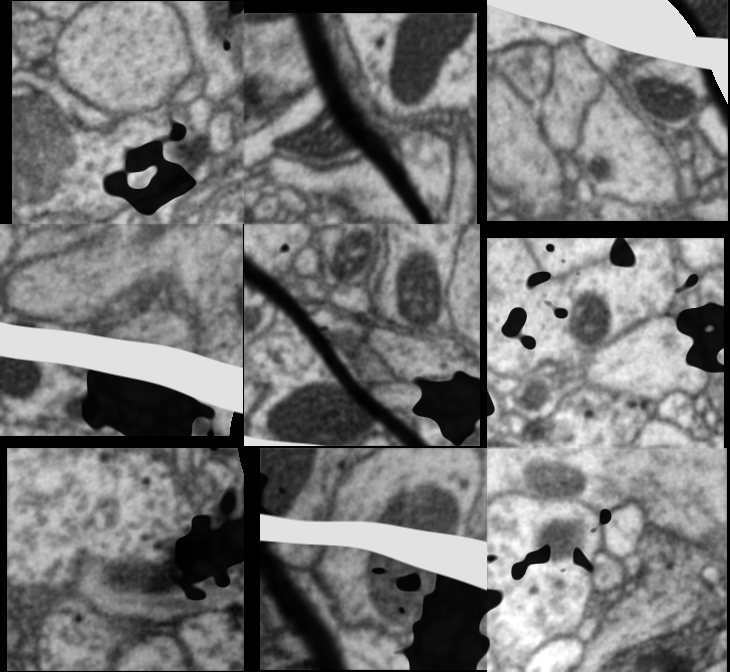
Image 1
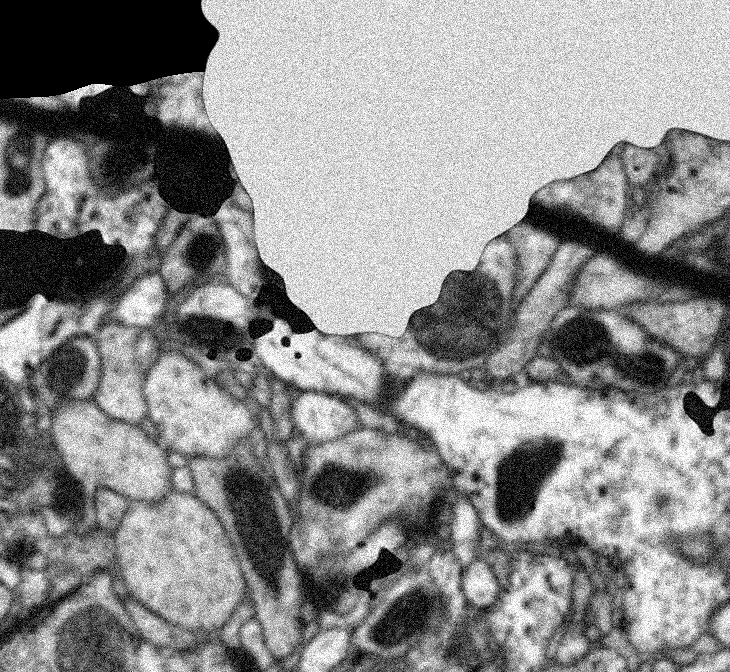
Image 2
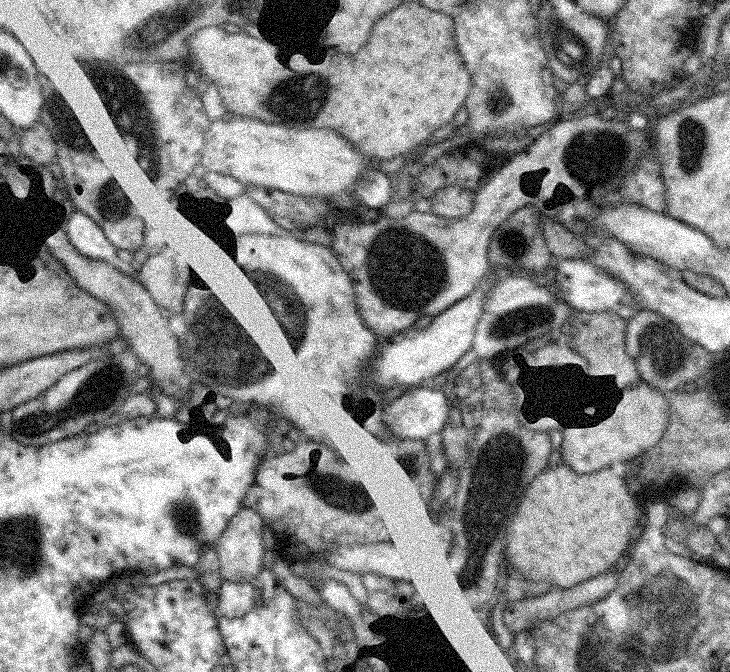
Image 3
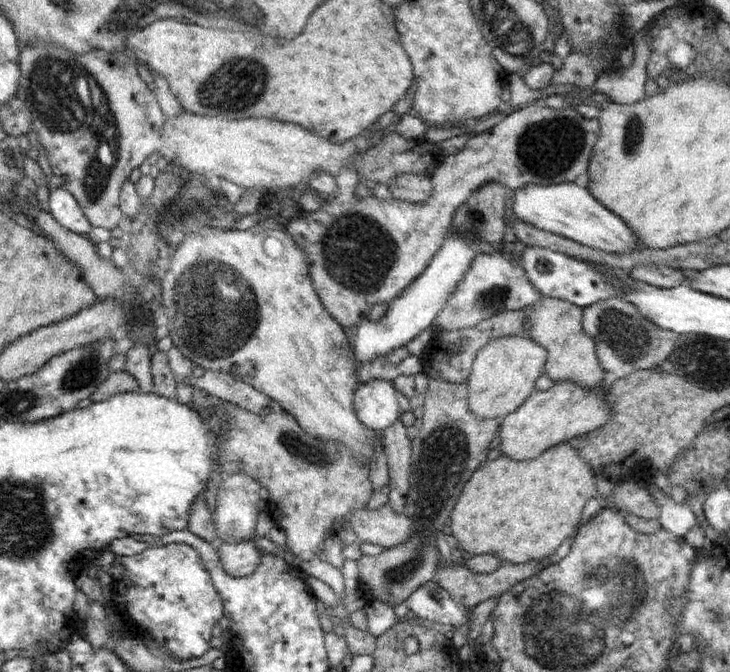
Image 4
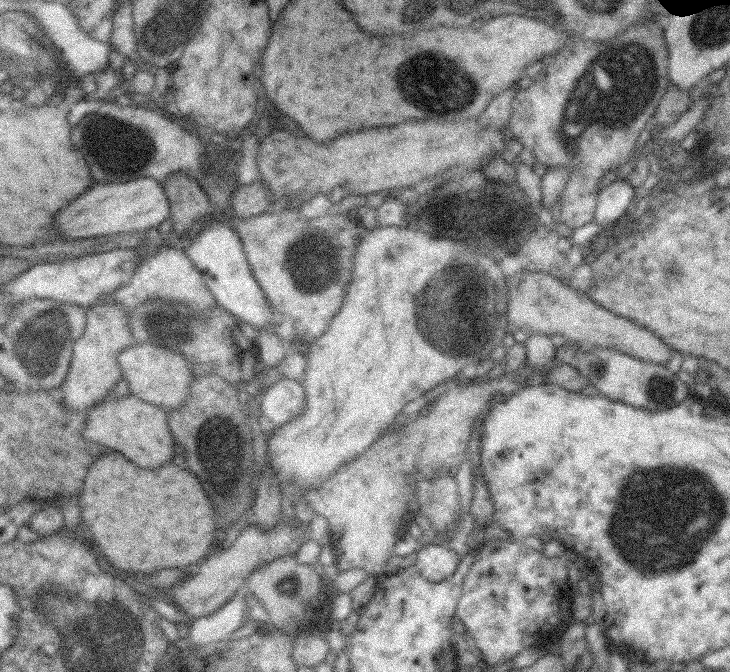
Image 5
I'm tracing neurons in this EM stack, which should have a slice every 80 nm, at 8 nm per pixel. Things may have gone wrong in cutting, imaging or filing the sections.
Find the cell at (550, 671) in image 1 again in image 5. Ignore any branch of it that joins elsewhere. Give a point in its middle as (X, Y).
(613, 202)

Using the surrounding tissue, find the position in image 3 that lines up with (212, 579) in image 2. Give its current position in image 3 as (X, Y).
(537, 537)

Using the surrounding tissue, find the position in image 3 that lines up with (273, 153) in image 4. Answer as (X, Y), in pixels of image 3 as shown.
(334, 165)

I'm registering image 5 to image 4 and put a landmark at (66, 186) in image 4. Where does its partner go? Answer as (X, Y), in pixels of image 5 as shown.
(615, 184)

